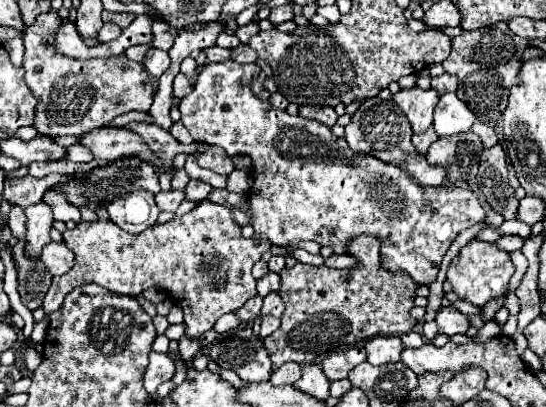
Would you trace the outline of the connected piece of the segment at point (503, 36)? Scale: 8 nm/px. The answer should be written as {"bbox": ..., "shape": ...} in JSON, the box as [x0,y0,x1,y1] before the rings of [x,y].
{"bbox":[444,23,530,127],"shape":[[[496,23],[490,27],[462,31],[462,35],[452,39],[452,53],[444,61],[444,71],[458,77],[458,99],[462,99],[478,121],[498,127],[502,113],[508,107],[508,95],[512,85],[518,83],[518,73],[522,67],[522,53],[530,47],[528,39],[514,35],[506,23]]]}

